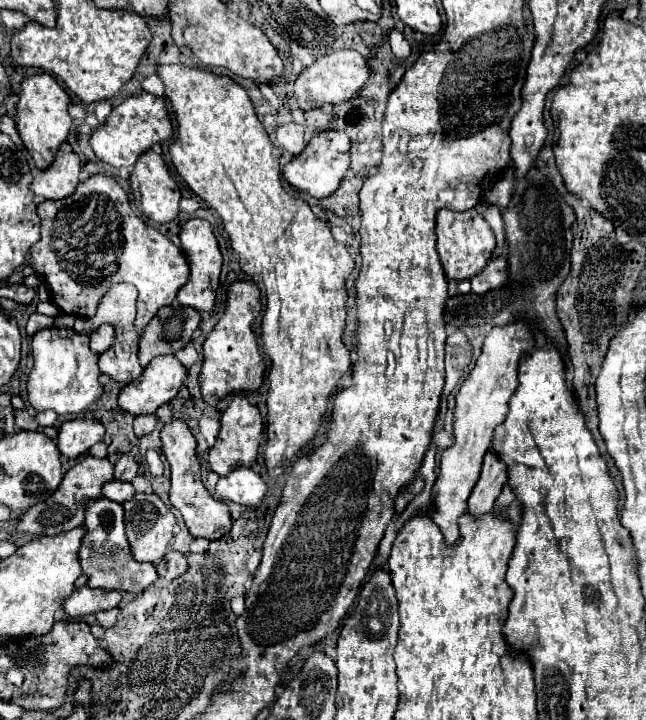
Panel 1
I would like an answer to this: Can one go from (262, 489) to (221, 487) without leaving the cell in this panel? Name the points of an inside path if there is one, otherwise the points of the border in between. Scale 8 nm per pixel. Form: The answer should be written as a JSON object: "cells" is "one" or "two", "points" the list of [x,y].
{"cells":"one","points":[[242,489]]}

